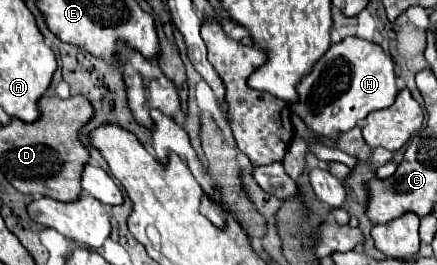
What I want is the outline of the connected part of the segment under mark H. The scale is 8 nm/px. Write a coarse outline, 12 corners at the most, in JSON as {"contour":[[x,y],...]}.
{"contour":[[348,36],[292,110],[336,140],[398,94],[394,58]]}

